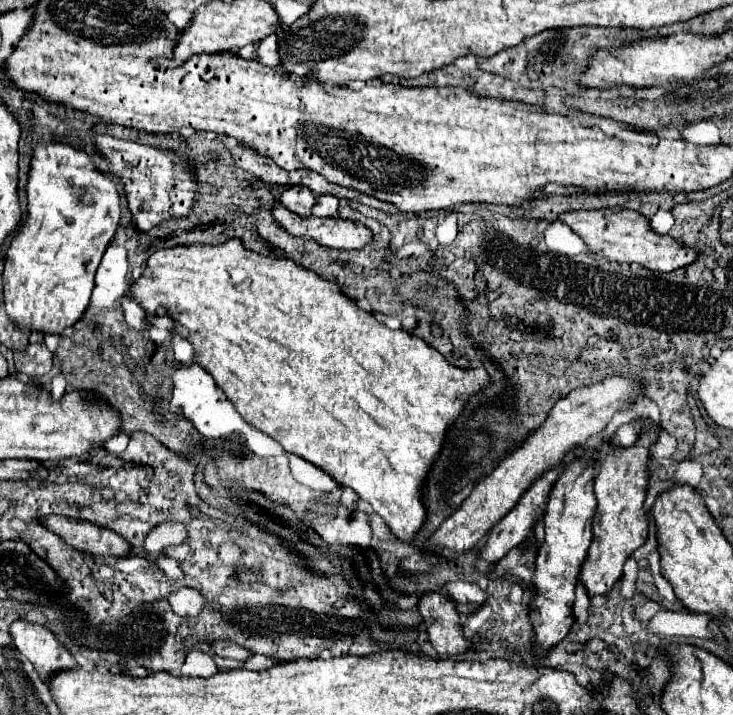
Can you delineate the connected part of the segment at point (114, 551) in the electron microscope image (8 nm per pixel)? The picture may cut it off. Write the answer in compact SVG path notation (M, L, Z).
M47 516L41 520L43 526L57 536L61 536L67 544L81 552L91 552L95 556L133 556L133 550L125 538L119 538L107 528L93 526L87 520L67 518L67 516Z

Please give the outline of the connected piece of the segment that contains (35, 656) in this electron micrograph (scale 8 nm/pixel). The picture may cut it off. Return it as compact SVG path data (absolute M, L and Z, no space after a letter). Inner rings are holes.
M15 620L11 624L11 638L17 650L35 666L43 682L57 670L75 668L77 662L65 646L55 640L55 634L41 624L27 620Z

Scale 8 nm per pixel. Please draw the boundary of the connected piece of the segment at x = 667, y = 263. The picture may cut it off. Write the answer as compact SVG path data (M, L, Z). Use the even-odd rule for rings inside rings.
M579 210L579 212L563 212L557 218L559 222L567 224L589 248L589 252L613 260L613 262L637 262L649 270L657 272L671 272L681 266L691 264L697 258L697 252L689 246L679 244L671 236L657 236L653 230L649 230L649 220L635 212L635 210Z

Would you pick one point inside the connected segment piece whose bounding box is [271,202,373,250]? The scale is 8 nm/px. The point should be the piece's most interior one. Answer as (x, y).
(338, 233)

